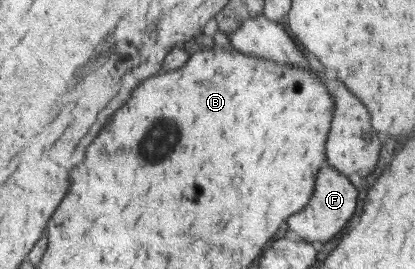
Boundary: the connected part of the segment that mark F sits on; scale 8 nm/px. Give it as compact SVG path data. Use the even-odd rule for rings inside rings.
M320 169L318 173L318 179L316 179L316 189L314 189L314 195L310 199L310 202L298 215L292 215L288 219L288 227L300 235L302 240L308 242L321 241L326 243L330 241L332 237L336 237L342 227L347 227L353 221L353 215L356 211L356 201L358 197L358 191L356 187L344 175L340 175L338 171L334 169Z

